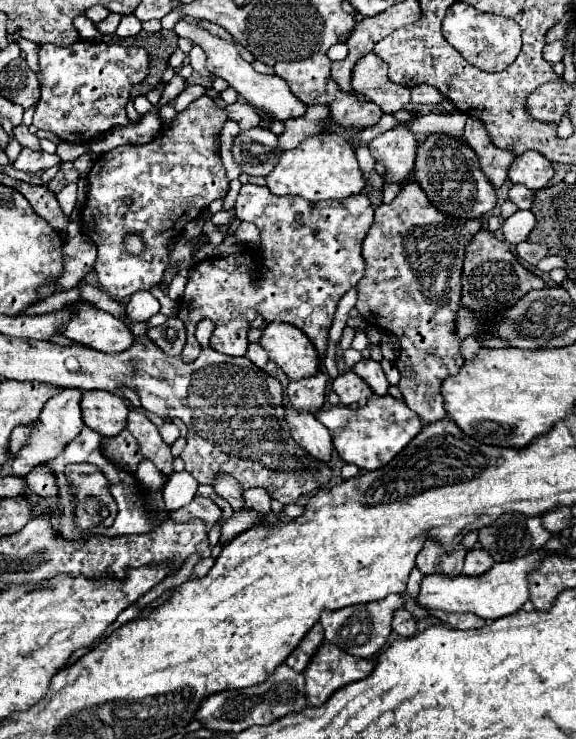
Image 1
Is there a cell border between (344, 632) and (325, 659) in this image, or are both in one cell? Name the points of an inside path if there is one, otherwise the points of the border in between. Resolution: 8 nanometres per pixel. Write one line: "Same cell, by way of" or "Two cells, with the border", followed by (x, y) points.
Two cells, with the border (324, 640), (337, 645), (339, 649), (349, 653), (349, 655), (363, 659), (375, 659)

